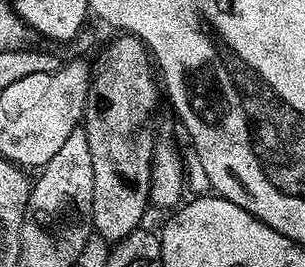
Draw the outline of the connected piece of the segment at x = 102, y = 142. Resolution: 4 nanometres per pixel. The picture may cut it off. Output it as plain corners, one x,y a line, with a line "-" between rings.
123,32
115,41
110,41
106,45
106,50
98,57
98,62
93,62
92,76
90,79
90,90
86,96
86,111
84,114
84,128
88,135
88,151
92,159
92,187
90,188
90,208
88,210
88,217
94,220
94,229
100,236
106,240
106,243
113,243
124,239
133,229
139,228
143,224
142,216
146,213
148,202
150,200
150,167
153,163
154,144
156,140
156,132
154,133
154,112
158,109
158,93
160,97
160,81
156,76
155,66
152,64
152,54
146,48
139,37
133,37
131,33

